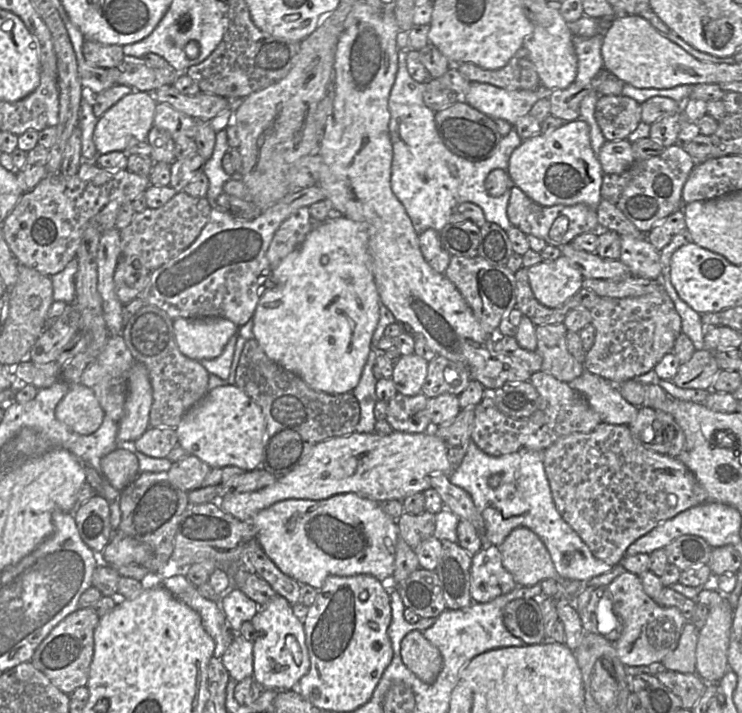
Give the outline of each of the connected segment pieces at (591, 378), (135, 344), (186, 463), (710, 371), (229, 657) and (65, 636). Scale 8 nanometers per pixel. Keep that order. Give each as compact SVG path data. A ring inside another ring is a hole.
M585 370L569 385L586 399L604 423L629 425L637 417L639 407L629 404L617 390L616 384L601 376Z
M142 306L126 321L121 336L133 359L148 370L153 393L150 427L176 428L182 417L208 392L208 371L199 361L180 352L175 340L173 320L156 306Z
M188 455L173 462L167 473L176 486L188 492L201 485L210 469L209 465L196 456Z
M707 349L698 350L688 362L679 366L671 381L679 388L712 390L720 371L715 352Z
M234 634L221 659L230 678L237 682L252 676L254 664L253 642L244 639L240 634Z
M77 607L62 618L36 648L30 662L41 671L61 692L70 695L75 689L87 685L94 651L94 629L99 617L90 607Z

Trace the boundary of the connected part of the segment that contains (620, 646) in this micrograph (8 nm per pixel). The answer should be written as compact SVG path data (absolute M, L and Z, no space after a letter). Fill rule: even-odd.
M626 571L615 578L608 586L613 611L619 620L619 638L614 642L617 656L626 666L647 666L658 663L678 645L686 619L675 607L664 608L650 598L643 589L638 575Z

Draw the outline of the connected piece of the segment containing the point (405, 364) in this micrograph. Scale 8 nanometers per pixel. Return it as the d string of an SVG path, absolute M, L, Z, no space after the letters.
M415 353L402 356L394 366L391 377L397 392L405 396L419 394L427 376L428 364Z

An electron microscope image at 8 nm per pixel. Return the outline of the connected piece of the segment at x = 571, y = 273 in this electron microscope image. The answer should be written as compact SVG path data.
M561 255L554 261L543 261L527 268L529 275L529 283L535 298L548 308L559 308L575 295L582 287L584 277L582 274L572 267L568 259Z

